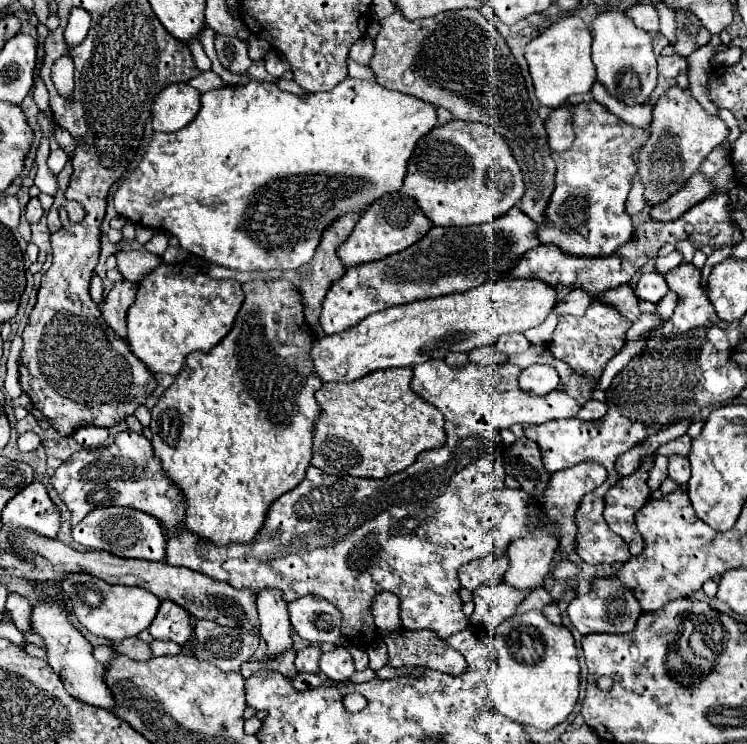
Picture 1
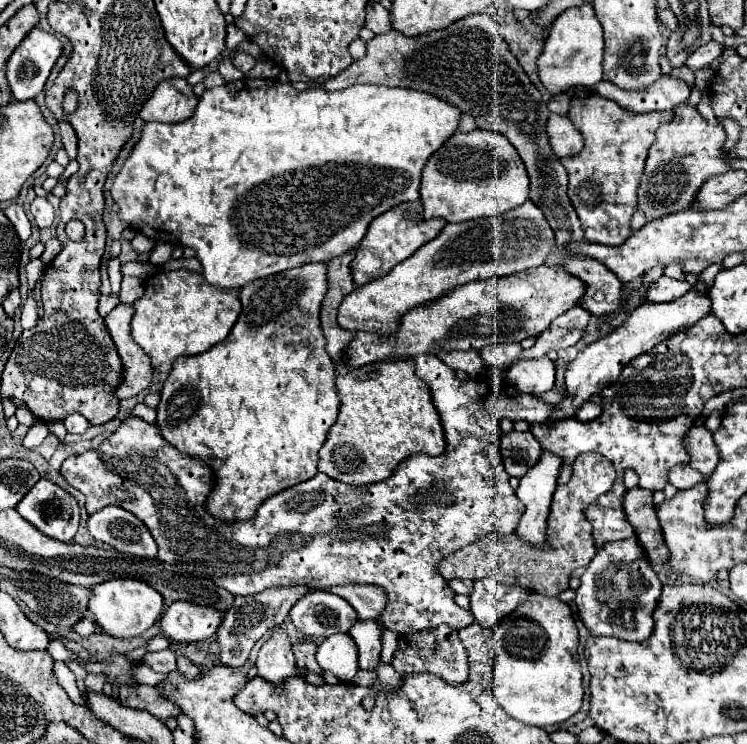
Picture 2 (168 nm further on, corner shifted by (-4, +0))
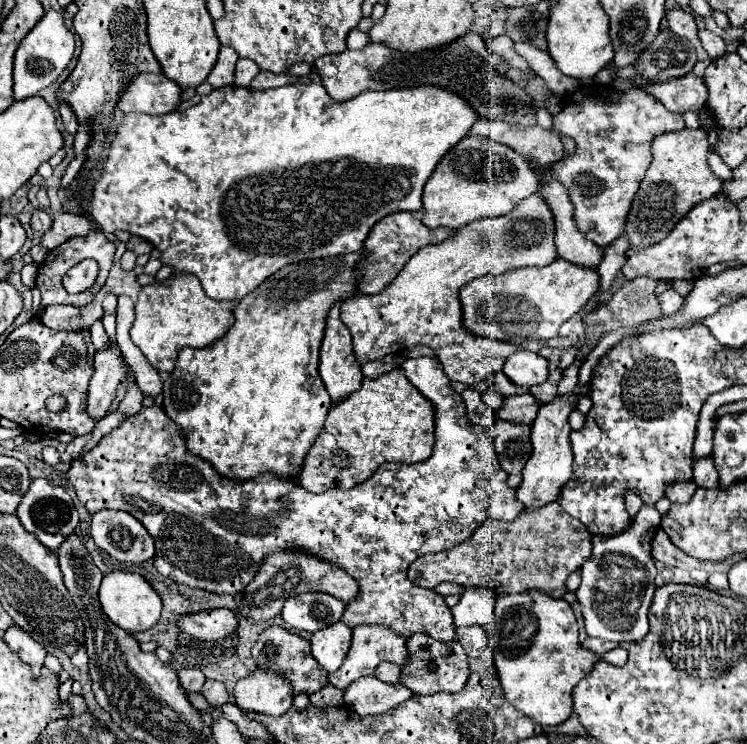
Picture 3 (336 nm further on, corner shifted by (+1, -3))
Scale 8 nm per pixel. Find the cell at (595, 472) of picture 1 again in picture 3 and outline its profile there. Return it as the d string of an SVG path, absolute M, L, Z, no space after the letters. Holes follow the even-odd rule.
M549 503L533 511L523 509L511 523L487 519L459 547L415 559L409 567L409 579L423 589L451 581L461 587L487 589L493 597L539 589L559 599L567 593L567 577L583 565L587 555L591 555L591 533L587 527L567 515L559 503Z

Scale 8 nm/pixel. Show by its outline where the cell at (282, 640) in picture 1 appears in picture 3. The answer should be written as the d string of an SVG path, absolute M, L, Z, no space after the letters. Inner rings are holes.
M251 671L245 679L237 681L233 697L239 709L271 717L283 715L293 703L287 681L269 671Z

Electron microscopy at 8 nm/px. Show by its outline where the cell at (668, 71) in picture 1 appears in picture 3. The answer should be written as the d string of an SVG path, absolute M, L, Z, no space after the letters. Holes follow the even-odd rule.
M701 29L701 31L699 31L699 37L701 37L701 43L703 43L705 51L709 53L709 57L717 59L717 57L721 57L721 55L725 53L725 41L723 41L719 35Z

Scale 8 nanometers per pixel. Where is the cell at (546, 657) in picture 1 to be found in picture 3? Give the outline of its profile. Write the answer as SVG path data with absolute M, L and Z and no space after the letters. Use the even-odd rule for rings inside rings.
M543 591L495 599L495 619L485 627L505 697L539 725L561 725L573 713L571 691L601 657L583 649L573 607Z

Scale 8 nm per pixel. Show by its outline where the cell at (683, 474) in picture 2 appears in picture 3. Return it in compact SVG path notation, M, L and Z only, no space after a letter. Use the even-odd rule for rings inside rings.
M685 481L685 483L675 483L675 485L667 487L665 495L671 503L689 503L695 489L697 489L697 485L693 481Z

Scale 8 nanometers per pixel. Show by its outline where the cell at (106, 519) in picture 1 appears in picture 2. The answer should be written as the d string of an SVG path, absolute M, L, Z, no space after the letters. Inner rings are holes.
M106 506L88 518L88 532L94 540L104 542L118 552L154 558L158 546L140 518L120 506Z

